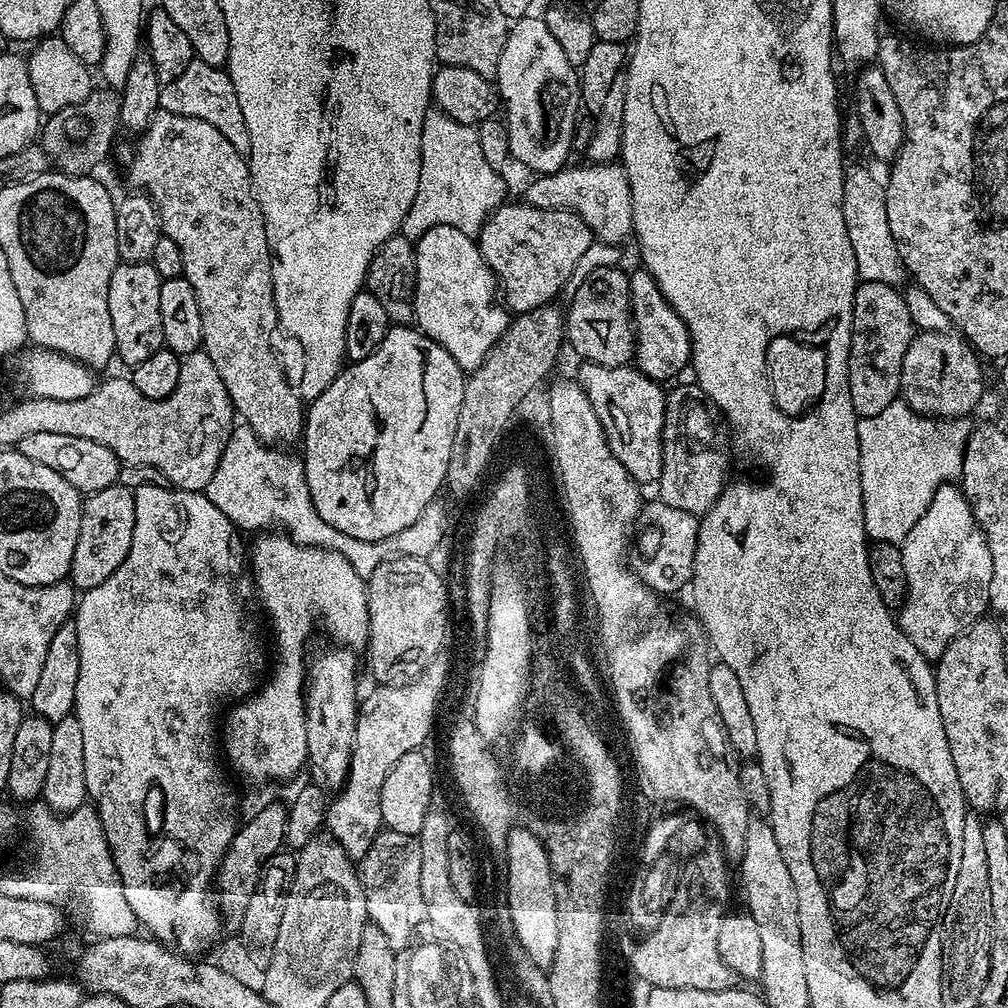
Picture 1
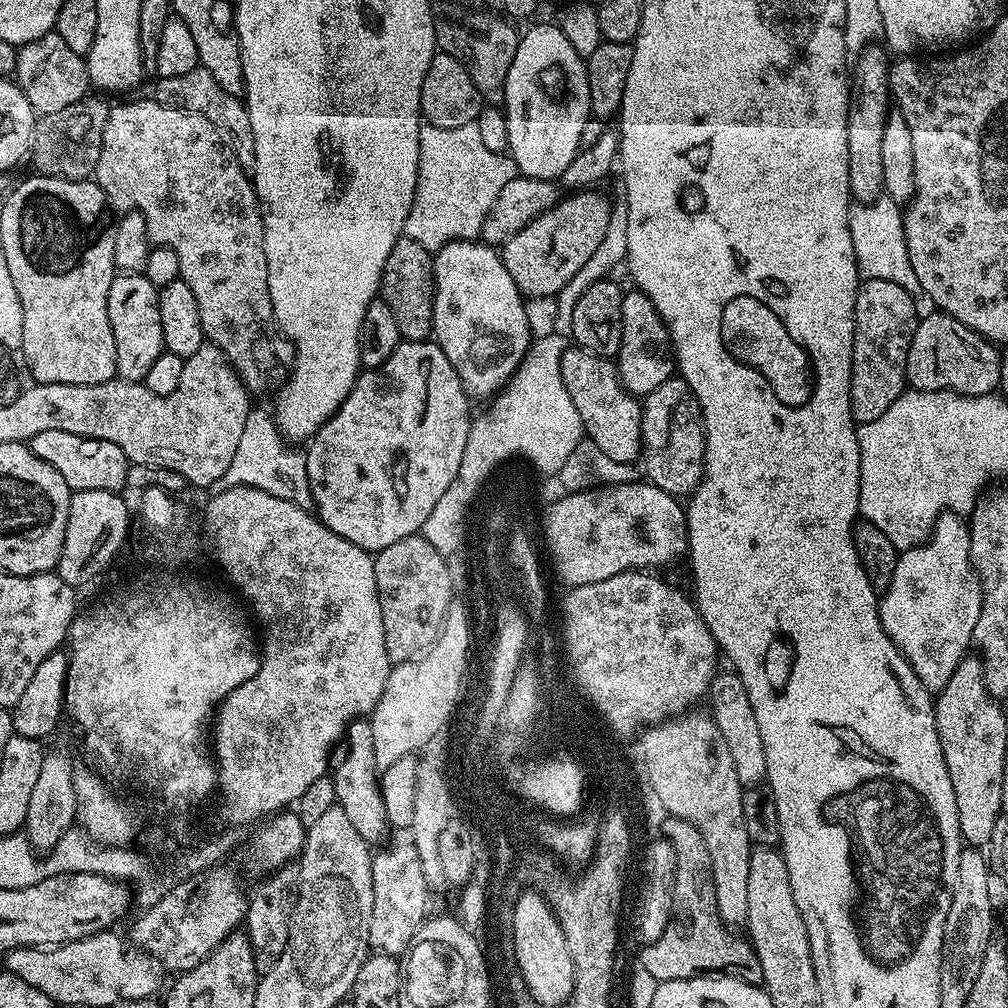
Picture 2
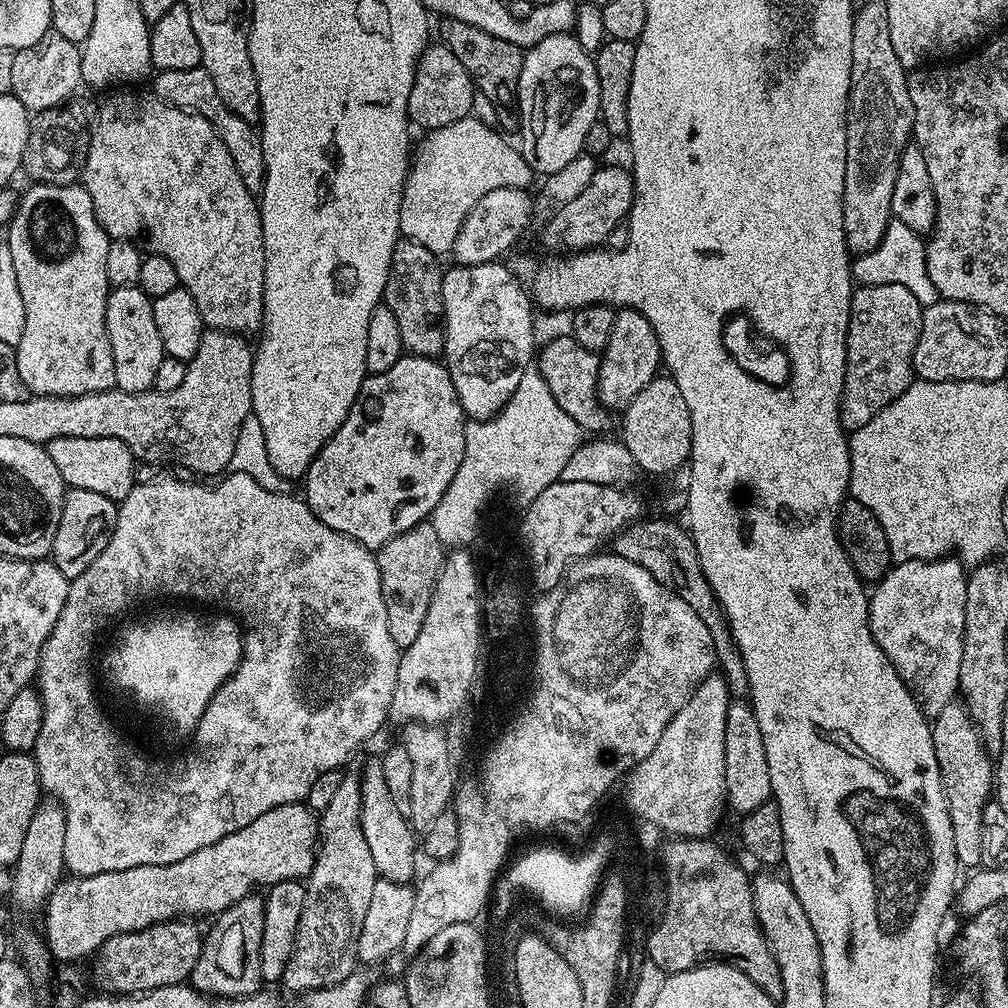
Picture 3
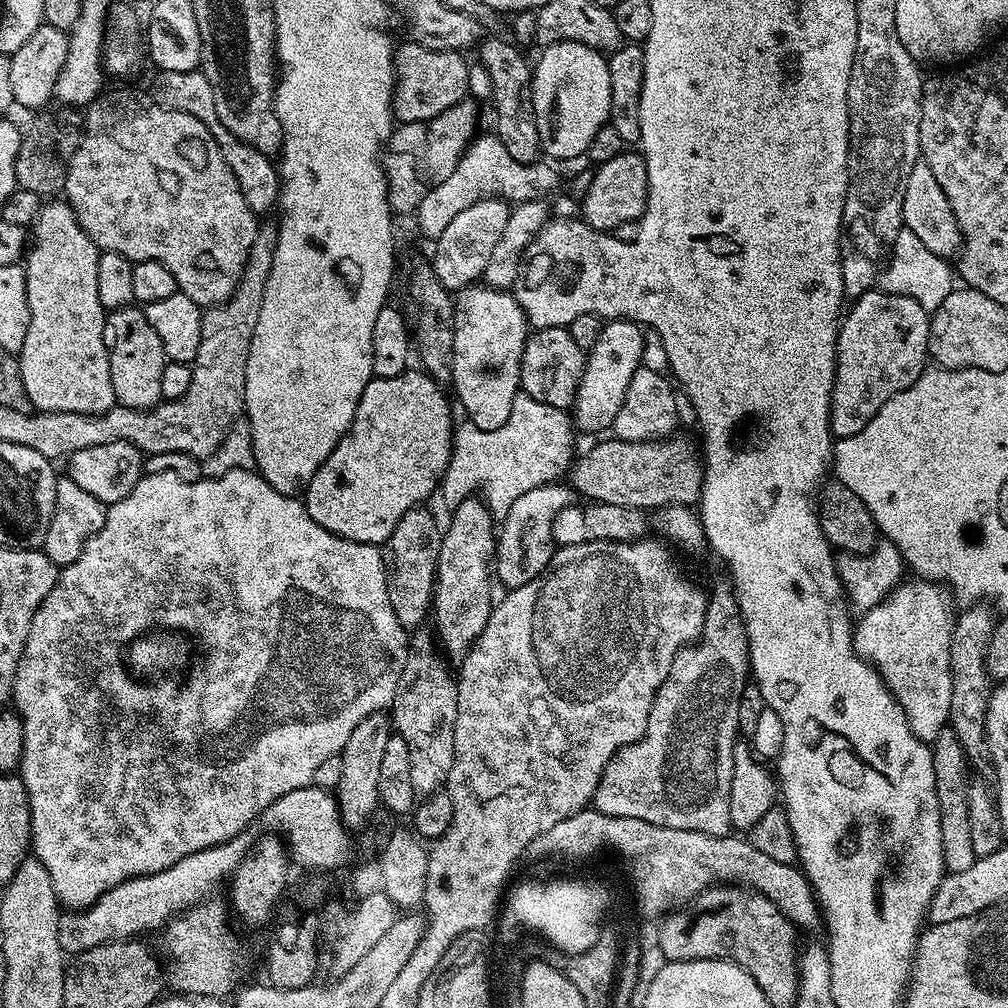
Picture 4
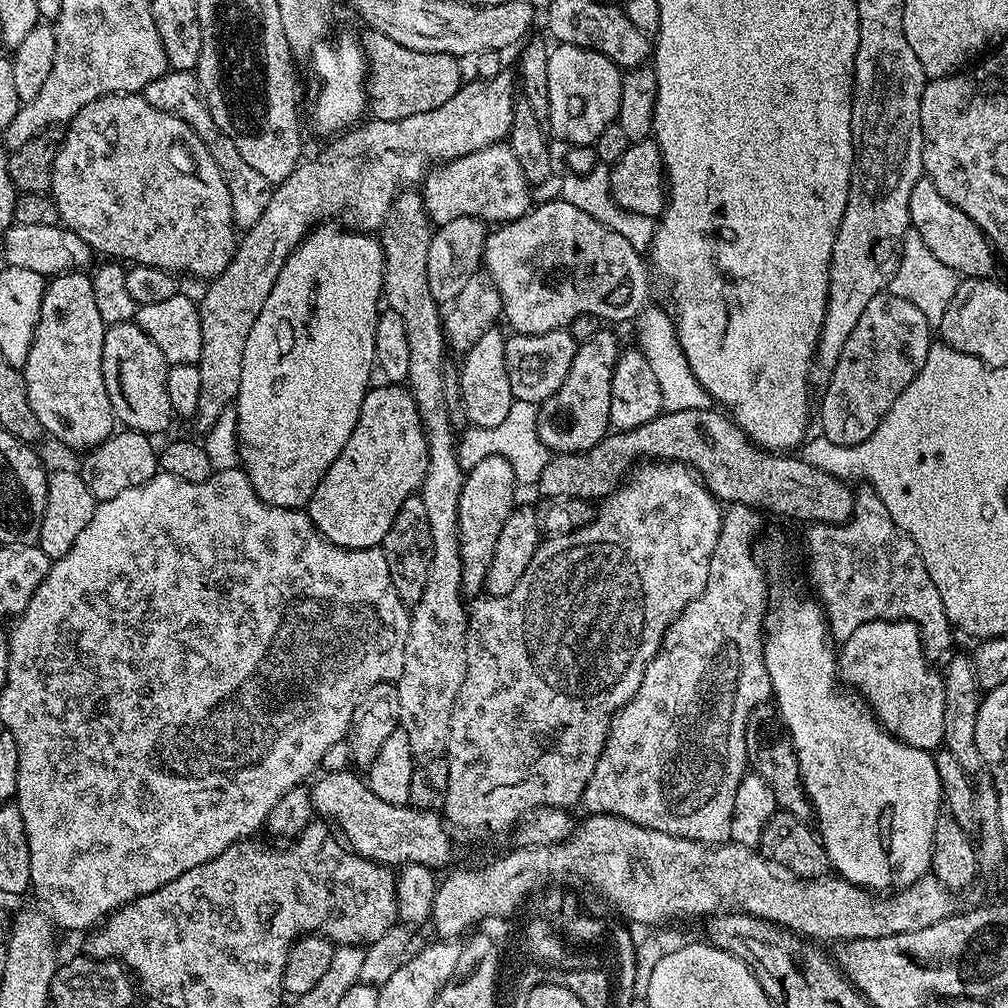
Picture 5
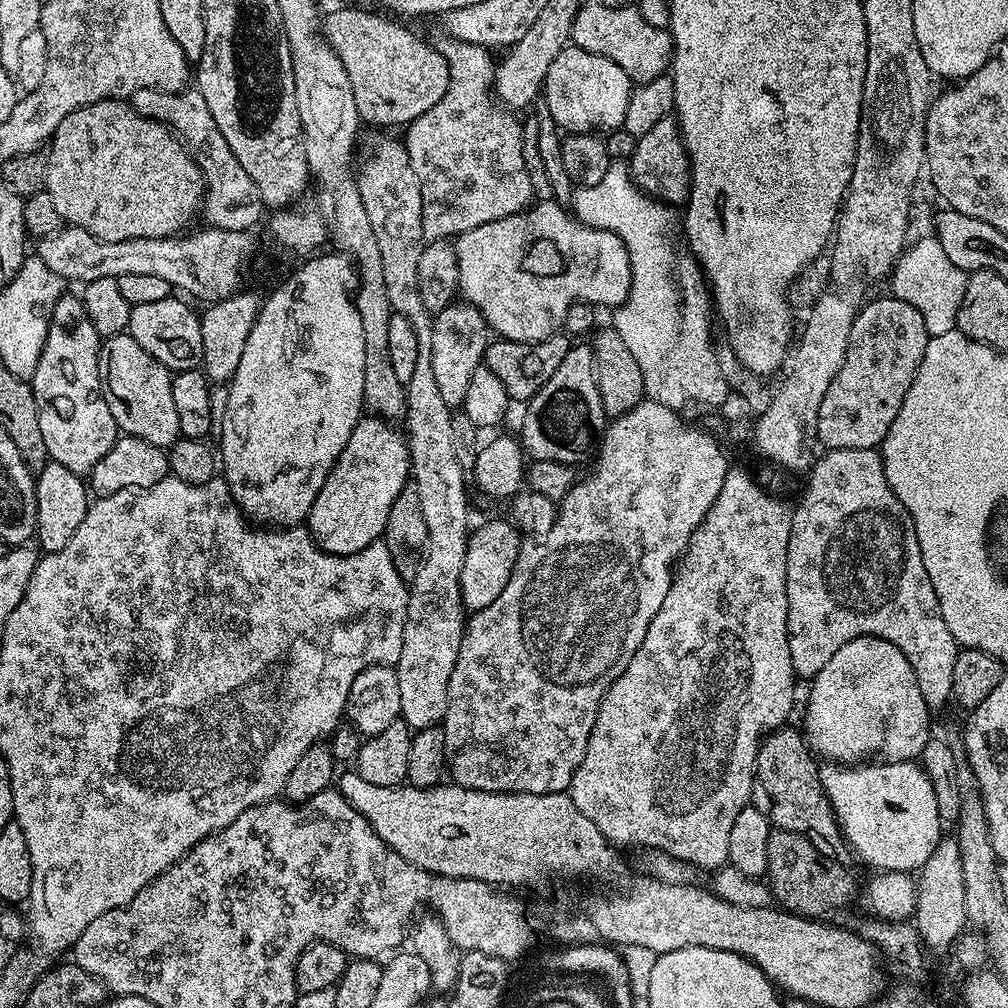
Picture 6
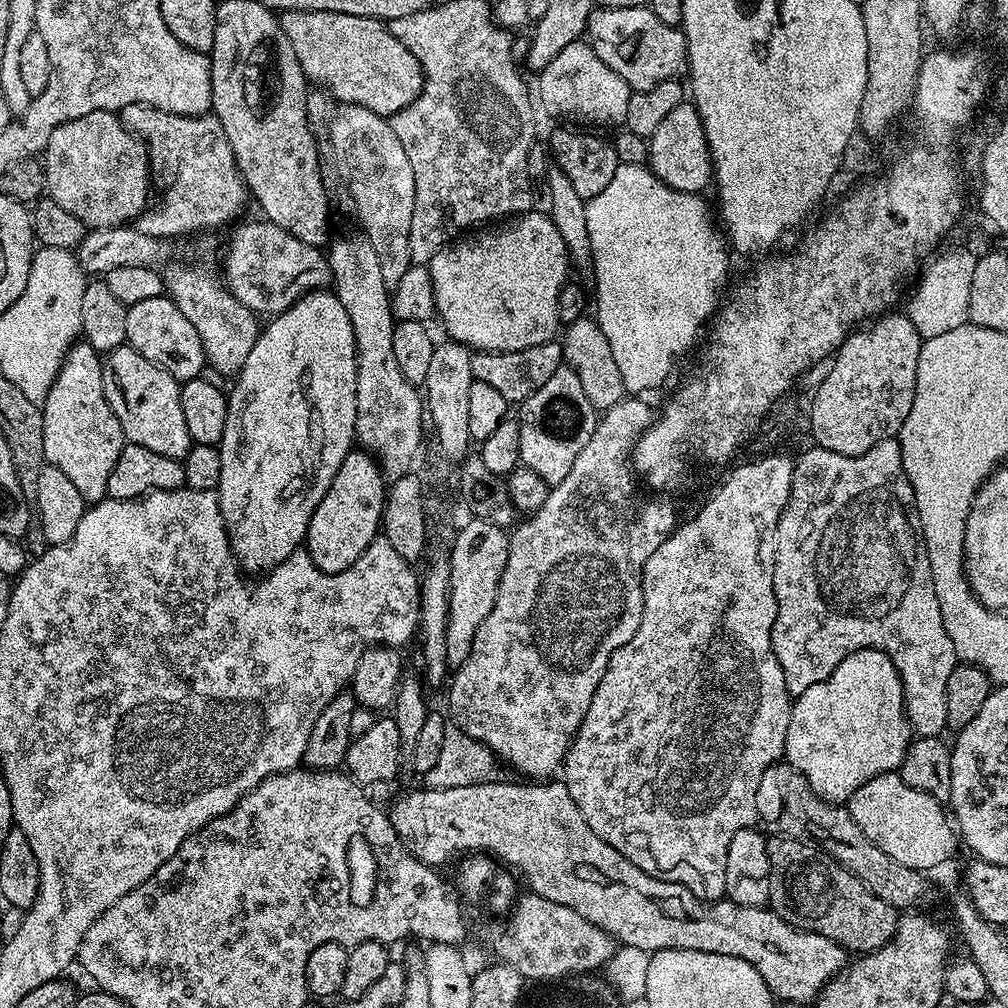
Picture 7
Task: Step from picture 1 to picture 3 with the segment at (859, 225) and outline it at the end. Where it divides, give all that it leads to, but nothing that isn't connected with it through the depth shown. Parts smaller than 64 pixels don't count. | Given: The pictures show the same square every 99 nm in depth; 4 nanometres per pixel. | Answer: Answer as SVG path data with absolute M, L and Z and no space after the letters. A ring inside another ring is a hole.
M895 218L888 224L882 242L874 250L861 253L851 265L853 279L862 286L866 285L902 285L910 290L921 307L928 307L939 300L936 287L930 281L926 270L925 250L927 245L923 237Z

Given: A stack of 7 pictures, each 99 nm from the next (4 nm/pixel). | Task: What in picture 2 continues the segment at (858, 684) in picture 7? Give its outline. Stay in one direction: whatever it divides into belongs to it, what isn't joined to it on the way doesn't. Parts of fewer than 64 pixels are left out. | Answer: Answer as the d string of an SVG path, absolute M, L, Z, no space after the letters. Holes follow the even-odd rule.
M945 510L924 543L897 555L894 578L878 600L886 634L933 694L943 690L958 662L969 655L974 626L982 614L982 586L972 568L968 529L963 515Z

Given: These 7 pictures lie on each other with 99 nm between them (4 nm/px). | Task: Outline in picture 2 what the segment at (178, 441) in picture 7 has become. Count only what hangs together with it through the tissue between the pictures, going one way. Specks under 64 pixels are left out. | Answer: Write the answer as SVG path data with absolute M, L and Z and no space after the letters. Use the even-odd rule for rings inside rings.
M138 272L117 274L112 279L108 313L110 326L114 330L114 354L116 375L122 380L143 382L154 366L154 358L165 351L162 338L162 314L158 314L160 294L157 288Z

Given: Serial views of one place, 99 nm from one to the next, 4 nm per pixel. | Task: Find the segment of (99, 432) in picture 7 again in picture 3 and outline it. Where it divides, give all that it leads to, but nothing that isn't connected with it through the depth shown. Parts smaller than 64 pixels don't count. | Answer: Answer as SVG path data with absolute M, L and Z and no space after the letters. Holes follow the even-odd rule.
M33 183L32 189L27 193L26 191L20 197L20 205L14 214L11 224L7 225L6 243L10 250L10 259L14 262L14 275L18 277L18 294L22 294L22 306L26 306L26 326L22 326L22 338L14 345L16 349L16 361L18 362L18 374L22 374L22 382L26 382L29 393L38 396L81 396L82 394L94 394L95 392L108 392L110 389L116 387L116 379L114 378L114 358L110 350L110 338L106 334L106 302L108 301L108 293L110 285L106 278L106 250L108 249L109 237L102 230L102 226L98 222L98 218L94 214L94 202L90 202L90 194L79 183L75 184L38 184Z

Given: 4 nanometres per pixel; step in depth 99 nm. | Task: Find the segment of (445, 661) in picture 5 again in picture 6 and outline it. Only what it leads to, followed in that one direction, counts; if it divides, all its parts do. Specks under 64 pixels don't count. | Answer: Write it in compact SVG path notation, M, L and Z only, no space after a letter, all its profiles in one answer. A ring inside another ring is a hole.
M396 139L378 141L373 146L372 153L361 164L359 161L355 177L358 190L362 194L362 206L366 206L366 218L370 218L370 226L374 226L374 239L378 241L378 251L382 254L382 274L386 281L386 298L390 298L390 306L395 315L406 318L412 323L414 334L418 334L420 343L418 363L416 363L414 375L406 386L408 394L406 439L408 453L412 459L410 480L416 485L418 499L422 502L422 518L426 518L428 551L424 553L424 564L410 582L406 626L402 630L402 654L394 666L398 674L401 717L409 728L419 730L437 727L444 719L448 705L450 673L454 670L454 662L458 662L458 646L462 646L464 637L466 609L462 602L460 579L462 578L462 562L466 562L466 546L470 535L468 488L464 485L466 472L458 464L457 455L454 454L453 435L450 430L453 409L448 408L442 399L442 393L438 390L434 379L434 369L430 367L433 313L424 308L420 279L418 278L418 258L422 258L422 250L426 243L422 230L422 190L418 190L418 174L414 174L414 166L410 166L408 151L405 150L403 143Z

